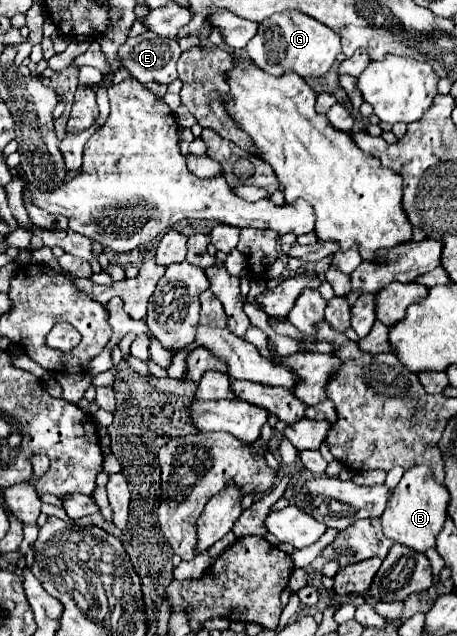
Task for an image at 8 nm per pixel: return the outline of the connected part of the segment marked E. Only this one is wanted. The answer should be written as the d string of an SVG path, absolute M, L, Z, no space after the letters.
M150 30L136 38L128 38L118 50L122 68L126 68L130 76L142 84L174 82L178 78L176 60L180 54L182 50L176 40L162 38Z

